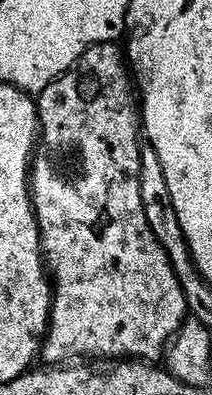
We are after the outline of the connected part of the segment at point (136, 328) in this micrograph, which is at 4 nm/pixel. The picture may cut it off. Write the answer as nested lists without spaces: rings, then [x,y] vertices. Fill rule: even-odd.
[[[111,41],[109,43],[97,43],[92,45],[85,51],[82,56],[78,58],[78,62],[70,68],[69,71],[64,72],[60,77],[56,77],[52,82],[43,89],[37,92],[36,106],[38,108],[38,138],[33,156],[30,161],[30,200],[34,206],[34,216],[38,222],[38,236],[42,238],[42,257],[44,266],[48,272],[49,278],[52,280],[52,294],[50,297],[50,322],[46,329],[46,337],[42,341],[42,350],[40,352],[41,358],[47,364],[58,365],[63,361],[74,361],[77,355],[95,355],[95,360],[98,361],[121,361],[123,359],[132,359],[135,361],[154,361],[165,352],[169,342],[174,338],[178,328],[181,327],[183,319],[187,318],[188,312],[186,310],[186,302],[184,301],[184,289],[180,289],[180,281],[176,277],[176,273],[172,269],[172,265],[168,261],[168,257],[164,253],[164,249],[156,241],[156,237],[152,233],[152,229],[148,229],[148,221],[144,217],[144,205],[140,205],[140,99],[136,94],[136,83],[132,78],[132,72],[126,62],[126,56],[123,48],[117,42]]]

